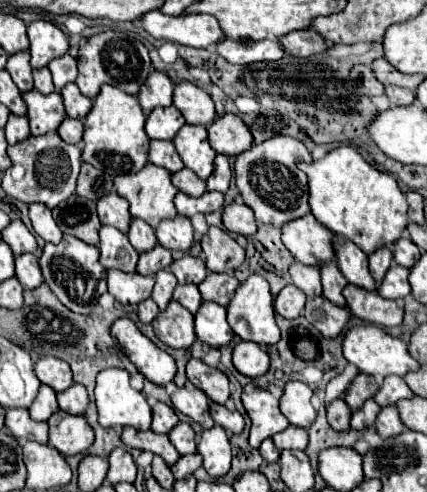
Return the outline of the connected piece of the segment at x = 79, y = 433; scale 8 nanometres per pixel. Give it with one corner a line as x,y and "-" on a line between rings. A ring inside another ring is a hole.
57,411
47,423
49,423
49,445
53,445
65,457
85,453
93,445
95,433
83,415

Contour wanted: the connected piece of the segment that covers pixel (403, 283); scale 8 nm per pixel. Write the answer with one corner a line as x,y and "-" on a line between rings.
393,263
389,273
385,275
381,287
379,287
379,295
385,299
403,299
411,293
411,285
409,285
409,269

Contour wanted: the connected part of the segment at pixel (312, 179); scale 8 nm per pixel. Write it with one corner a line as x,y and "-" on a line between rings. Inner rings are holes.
341,145
313,163
301,163
301,171
309,177
309,205
319,223
335,235
351,239
363,253
371,255
379,247
393,245
405,231
407,199
393,175
371,167
353,147

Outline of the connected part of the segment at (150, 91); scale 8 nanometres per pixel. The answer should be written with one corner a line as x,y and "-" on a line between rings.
153,71
143,83
141,93
137,95
143,113
149,115
155,107
169,107
173,103
173,89
175,85
165,73

